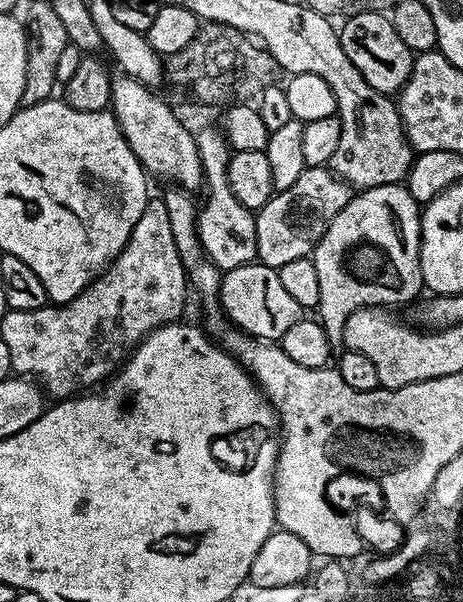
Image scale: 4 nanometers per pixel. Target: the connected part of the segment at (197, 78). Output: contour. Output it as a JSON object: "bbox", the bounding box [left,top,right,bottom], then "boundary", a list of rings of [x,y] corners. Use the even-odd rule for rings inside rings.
{"bbox":[168,23,280,104],"boundary":[[[203,23],[198,37],[184,50],[169,57],[168,76],[182,88],[187,88],[202,104],[245,104],[260,97],[280,76],[278,64],[267,48],[255,42],[245,32],[227,24]]]}

